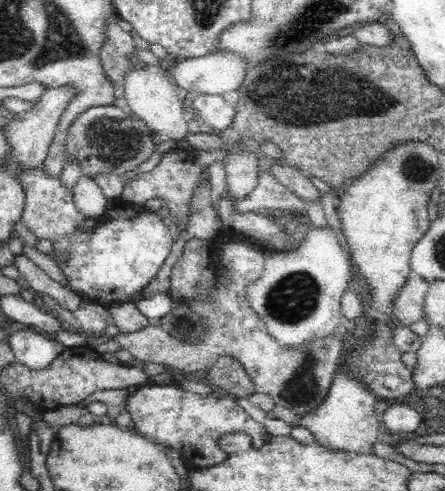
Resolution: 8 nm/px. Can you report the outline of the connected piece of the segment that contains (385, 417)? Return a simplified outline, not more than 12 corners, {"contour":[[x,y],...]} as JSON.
{"contour":[[395,400],[382,414],[390,434],[414,435],[424,411]]}

